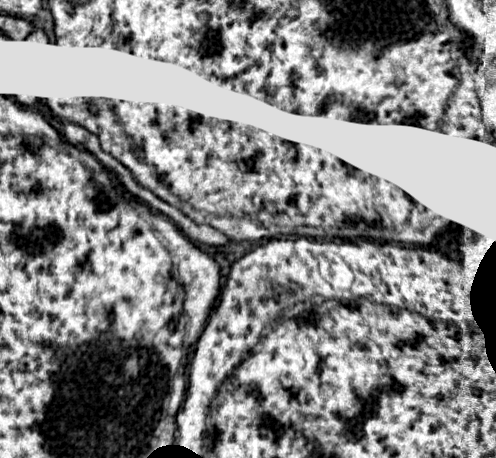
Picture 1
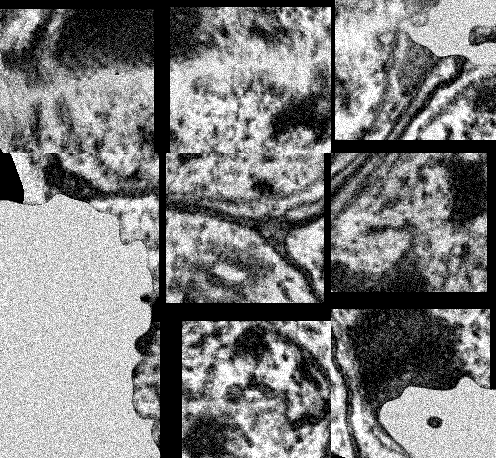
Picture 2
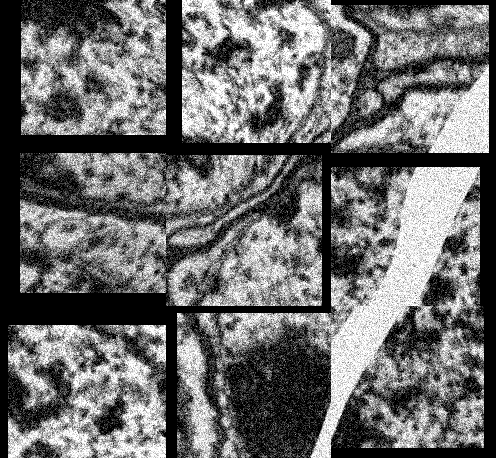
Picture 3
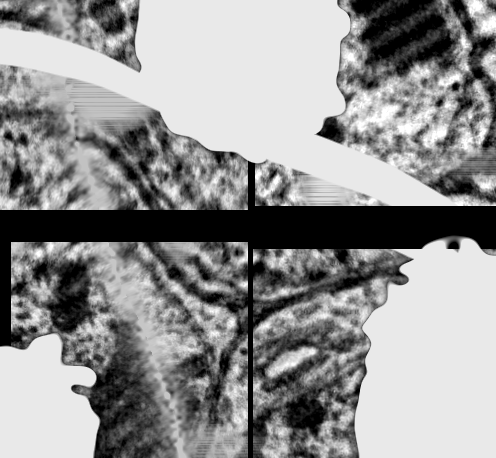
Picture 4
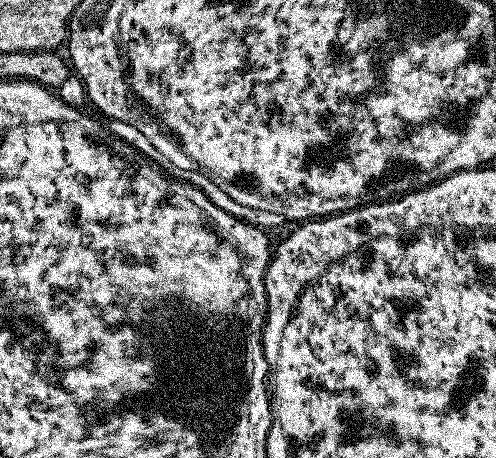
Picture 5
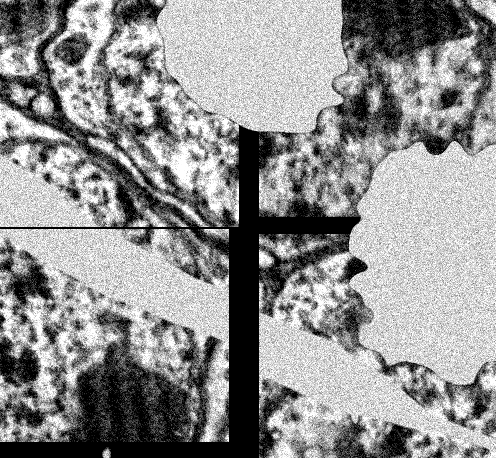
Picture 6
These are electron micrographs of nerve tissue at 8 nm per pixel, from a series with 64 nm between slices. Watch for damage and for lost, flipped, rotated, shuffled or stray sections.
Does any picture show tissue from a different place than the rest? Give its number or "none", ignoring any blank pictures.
none

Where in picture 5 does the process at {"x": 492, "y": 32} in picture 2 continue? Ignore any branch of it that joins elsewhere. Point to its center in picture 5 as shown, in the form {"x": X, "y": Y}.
{"x": 71, "y": 91}

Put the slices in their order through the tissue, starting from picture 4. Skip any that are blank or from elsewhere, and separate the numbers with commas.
4, 2, 1, 3, 6, 5

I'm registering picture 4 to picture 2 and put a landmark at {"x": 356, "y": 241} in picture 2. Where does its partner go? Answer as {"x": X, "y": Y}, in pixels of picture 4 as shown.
{"x": 171, "y": 336}

